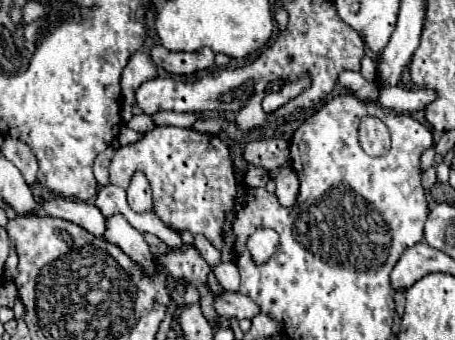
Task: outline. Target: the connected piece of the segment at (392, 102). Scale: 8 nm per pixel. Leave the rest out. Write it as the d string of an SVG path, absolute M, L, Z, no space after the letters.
M397 85L397 87L387 87L379 93L379 105L395 113L413 113L429 105L435 97L437 97L435 91L429 89L405 91L403 87Z

